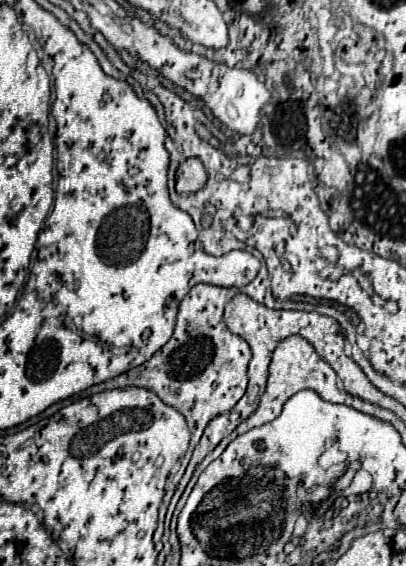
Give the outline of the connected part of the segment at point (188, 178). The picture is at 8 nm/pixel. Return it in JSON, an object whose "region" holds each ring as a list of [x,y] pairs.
{"region":[[[189,157],[177,169],[175,189],[177,193],[195,193],[205,185],[205,181],[207,181],[207,173],[201,159]]]}

